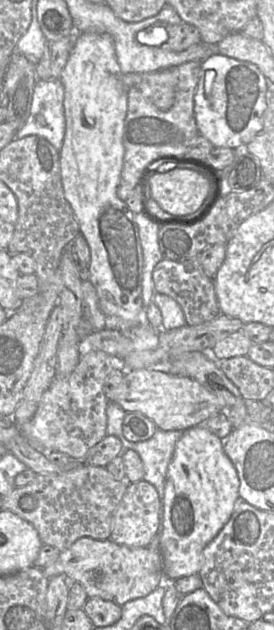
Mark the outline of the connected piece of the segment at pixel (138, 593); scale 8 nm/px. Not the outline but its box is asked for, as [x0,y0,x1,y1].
[42,537,164,606]

